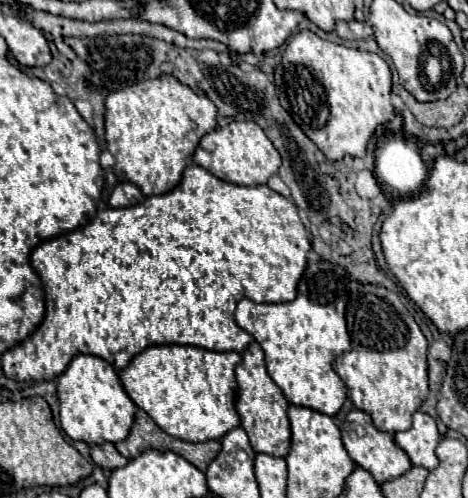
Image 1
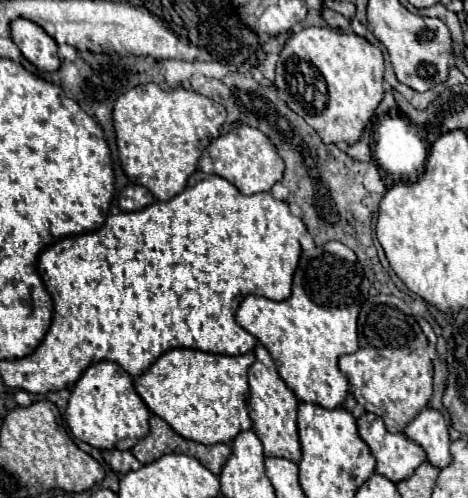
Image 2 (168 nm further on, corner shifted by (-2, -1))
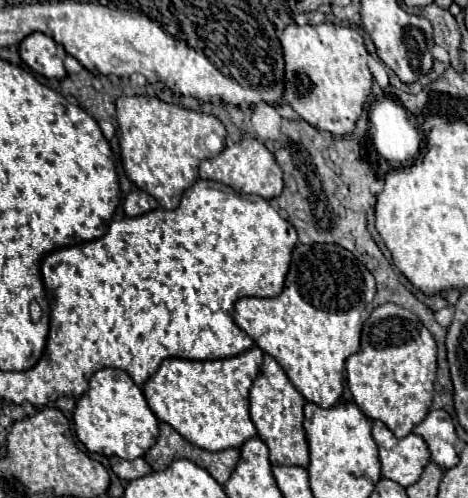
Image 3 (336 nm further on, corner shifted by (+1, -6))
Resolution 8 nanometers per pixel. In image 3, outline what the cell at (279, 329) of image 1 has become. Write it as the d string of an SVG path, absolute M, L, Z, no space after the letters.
M303 245L293 249L283 293L271 299L241 297L235 303L235 323L275 357L295 389L319 407L333 407L343 393L345 359L359 349L363 311L375 297L369 269L339 245Z

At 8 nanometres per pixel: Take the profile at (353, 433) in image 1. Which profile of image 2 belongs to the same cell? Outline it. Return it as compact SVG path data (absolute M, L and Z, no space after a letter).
M366 412L356 420L356 424L360 438L376 458L376 474L400 482L410 478L426 460L426 454L418 444L408 440L402 432L390 434L376 414Z

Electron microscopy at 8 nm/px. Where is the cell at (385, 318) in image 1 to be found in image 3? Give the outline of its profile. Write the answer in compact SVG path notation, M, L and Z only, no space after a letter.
M385 303L367 317L361 333L361 349L347 359L345 369L357 407L369 419L383 421L395 437L405 437L429 413L435 391L437 345L415 313L395 303Z

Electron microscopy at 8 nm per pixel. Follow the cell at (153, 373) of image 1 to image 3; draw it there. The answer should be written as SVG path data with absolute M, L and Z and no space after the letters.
M259 347L215 361L165 359L159 371L143 385L143 393L157 419L169 423L193 445L207 451L241 447L247 439L257 435L249 417L249 389L261 363L263 351Z

